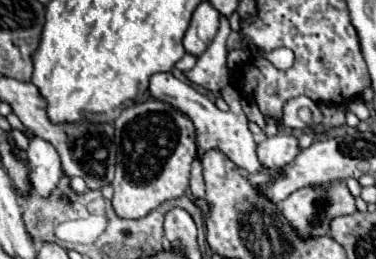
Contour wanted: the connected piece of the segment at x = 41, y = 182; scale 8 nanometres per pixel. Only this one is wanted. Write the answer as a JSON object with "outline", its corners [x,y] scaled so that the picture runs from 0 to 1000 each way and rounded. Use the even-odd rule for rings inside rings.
{"outline":[[[90,529],[80,544],[69,606],[80,645],[80,707],[90,737],[106,761],[133,761],[170,676],[149,575],[128,544]]]}

